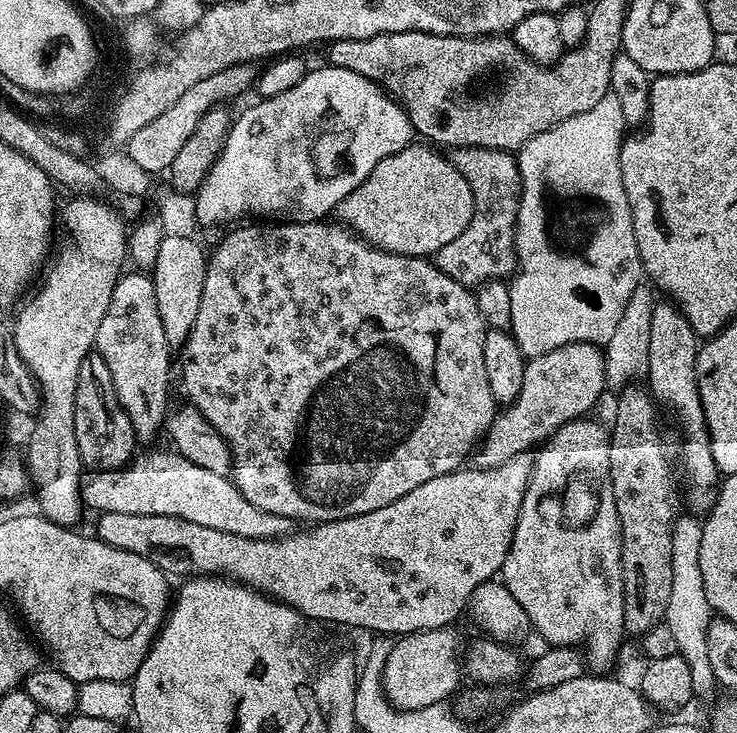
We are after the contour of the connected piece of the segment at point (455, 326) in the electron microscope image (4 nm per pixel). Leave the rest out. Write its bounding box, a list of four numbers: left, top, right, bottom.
[178,219,498,522]

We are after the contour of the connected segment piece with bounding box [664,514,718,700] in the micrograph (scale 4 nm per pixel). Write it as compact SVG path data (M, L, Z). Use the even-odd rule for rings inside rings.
M682 514L672 528L673 549L671 551L671 562L673 563L673 577L664 622L676 638L678 654L683 657L691 668L693 695L697 699L706 700L713 696L714 688L717 689L718 683L712 670L708 652L707 630L714 613L711 606L709 606L705 582L702 579L699 557L702 548L702 530L703 521L699 517L696 519L688 516L688 514Z

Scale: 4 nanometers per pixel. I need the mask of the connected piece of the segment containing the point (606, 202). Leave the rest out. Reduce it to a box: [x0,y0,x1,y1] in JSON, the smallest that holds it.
[508,91,644,358]

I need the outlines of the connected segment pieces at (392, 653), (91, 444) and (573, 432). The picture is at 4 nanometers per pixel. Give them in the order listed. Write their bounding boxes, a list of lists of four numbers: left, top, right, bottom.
[[384,627,462,710],[74,350,138,470],[502,418,626,670]]

